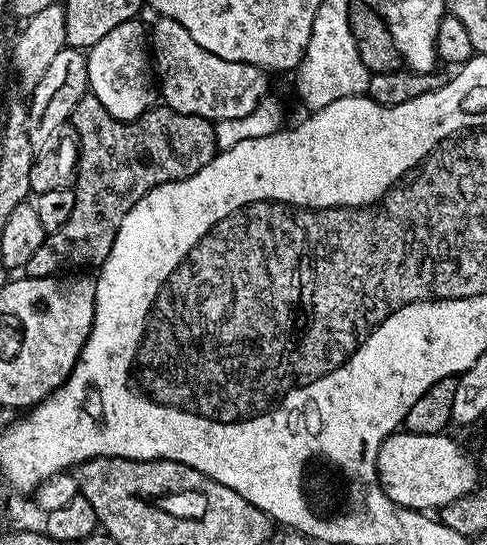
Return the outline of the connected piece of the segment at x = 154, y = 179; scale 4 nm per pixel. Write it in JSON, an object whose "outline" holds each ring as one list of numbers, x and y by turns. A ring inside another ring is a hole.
{"outline":[[87,92,70,113,69,125,78,135,78,180,74,183,76,208,60,232,47,234,36,256,24,268,27,278,52,278,67,272,101,268,112,252,116,232,132,208,152,188,182,182,198,174,219,153,215,123,209,118,155,105,131,122,112,117,102,98]]}

